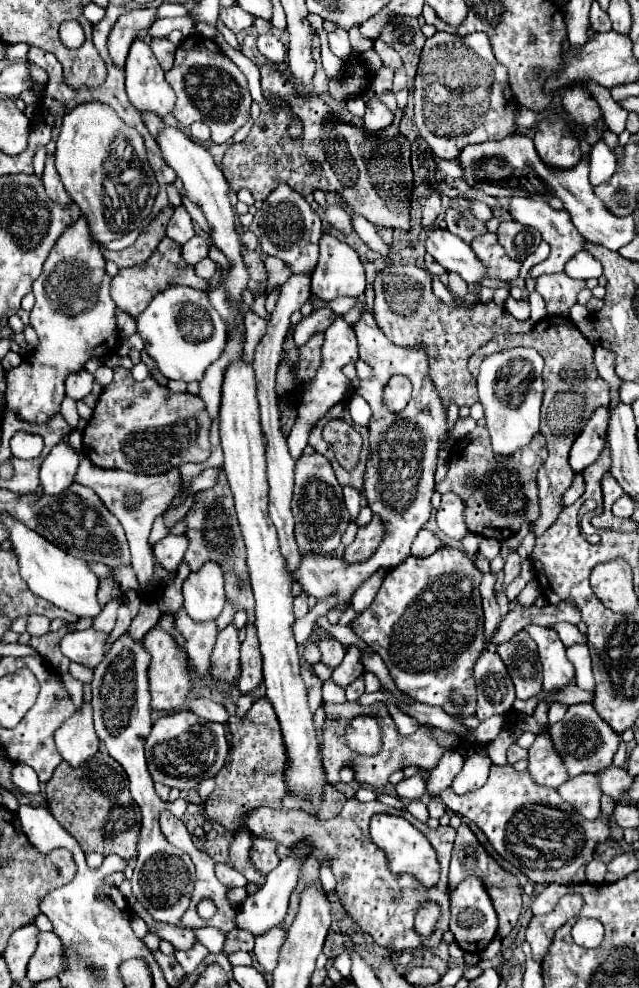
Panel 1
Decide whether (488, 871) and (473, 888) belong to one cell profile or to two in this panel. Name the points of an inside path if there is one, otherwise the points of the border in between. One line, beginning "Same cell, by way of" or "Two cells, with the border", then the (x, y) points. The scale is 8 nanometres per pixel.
Two cells, with the border (447, 888), (454, 889), (463, 879), (470, 876), (481, 878), (482, 882), (486, 885), (486, 890), (489, 892), (489, 897), (498, 915), (498, 936)

